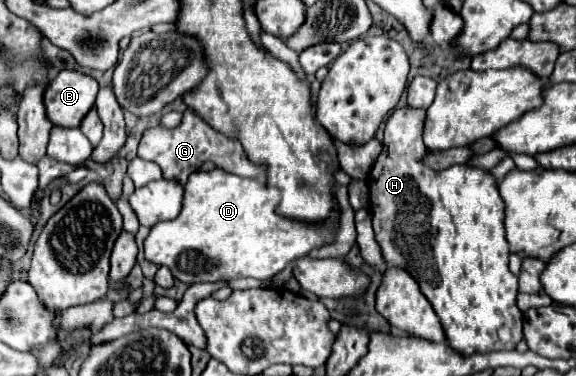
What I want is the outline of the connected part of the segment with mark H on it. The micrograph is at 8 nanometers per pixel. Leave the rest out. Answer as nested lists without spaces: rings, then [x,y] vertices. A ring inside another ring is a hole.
[[[400,108],[394,110],[386,120],[384,128],[384,150],[374,162],[370,172],[370,206],[372,206],[372,226],[376,240],[382,248],[382,256],[388,266],[406,268],[420,284],[422,294],[434,306],[446,342],[452,350],[462,356],[492,350],[514,350],[522,340],[522,320],[524,314],[516,306],[518,296],[518,276],[508,268],[508,242],[504,238],[504,202],[498,194],[496,180],[488,170],[470,168],[466,164],[452,166],[444,172],[432,172],[420,160],[428,154],[422,142],[426,110]],[[500,330],[510,330],[510,340],[500,338]]]

